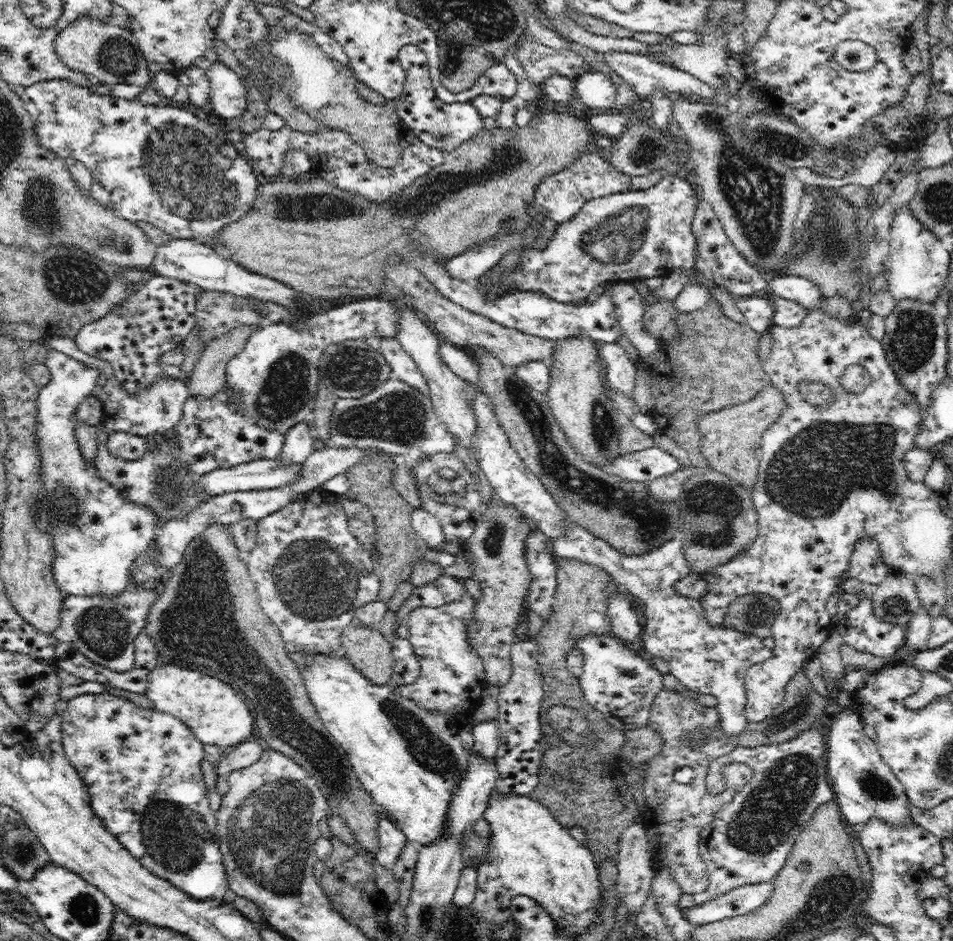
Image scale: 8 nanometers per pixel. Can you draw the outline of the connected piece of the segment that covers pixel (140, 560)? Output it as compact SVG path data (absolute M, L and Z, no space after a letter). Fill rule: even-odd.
M151 540L147 549L131 565L132 583L137 588L156 590L163 593L165 584L170 581L171 572L156 561L156 540Z

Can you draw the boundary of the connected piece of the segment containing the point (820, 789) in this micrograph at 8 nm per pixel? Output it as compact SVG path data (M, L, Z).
M826 720L821 721L821 726L812 726L790 742L755 747L737 744L734 750L712 762L706 780L712 794L724 793L726 780L722 768L728 763L743 762L754 776L700 834L700 856L706 865L708 888L691 894L696 905L704 905L743 884L773 881L816 810L835 798L827 777L826 726Z

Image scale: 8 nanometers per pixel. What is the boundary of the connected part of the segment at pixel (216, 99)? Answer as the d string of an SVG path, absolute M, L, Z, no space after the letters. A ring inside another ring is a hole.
M220 60L208 65L206 75L212 112L228 121L242 116L248 106L248 92L244 88L243 77Z

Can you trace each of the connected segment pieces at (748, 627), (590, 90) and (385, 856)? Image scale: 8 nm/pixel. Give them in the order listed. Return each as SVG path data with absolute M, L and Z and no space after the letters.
M762 593L746 594L730 604L723 623L763 639L771 636L771 626L778 613L779 603L775 598Z
M588 68L574 80L575 93L590 108L614 107L617 89L610 76Z
M378 809L377 836L379 837L379 850L375 859L386 869L392 870L394 863L405 847L407 838L395 825L388 815Z

